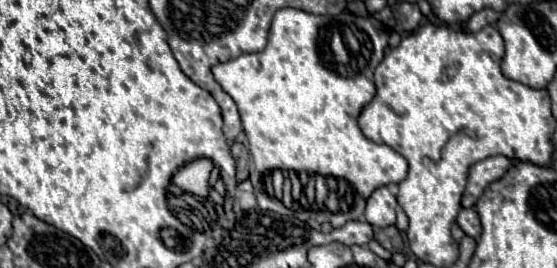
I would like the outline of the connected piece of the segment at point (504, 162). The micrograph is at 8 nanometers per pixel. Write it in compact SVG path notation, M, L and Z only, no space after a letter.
M491 156L485 158L477 164L473 164L469 168L469 176L467 176L467 186L461 198L461 206L463 208L473 208L477 198L481 196L481 192L493 182L499 180L509 168L509 158L505 156Z

